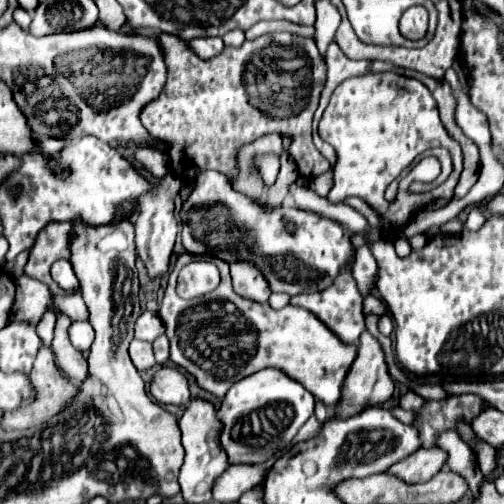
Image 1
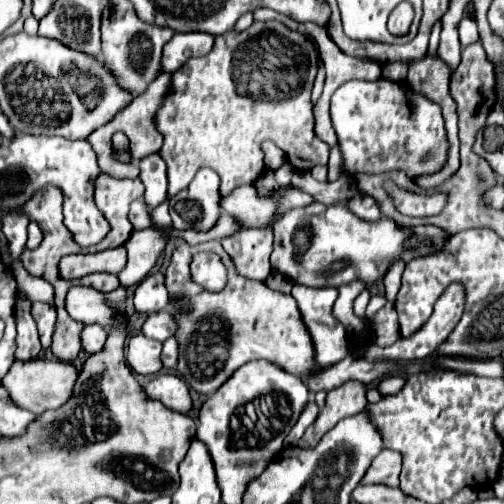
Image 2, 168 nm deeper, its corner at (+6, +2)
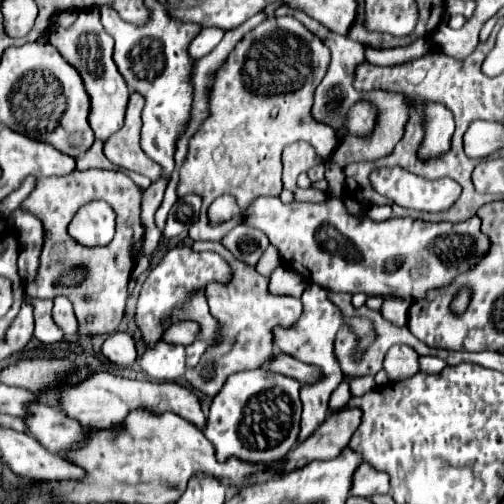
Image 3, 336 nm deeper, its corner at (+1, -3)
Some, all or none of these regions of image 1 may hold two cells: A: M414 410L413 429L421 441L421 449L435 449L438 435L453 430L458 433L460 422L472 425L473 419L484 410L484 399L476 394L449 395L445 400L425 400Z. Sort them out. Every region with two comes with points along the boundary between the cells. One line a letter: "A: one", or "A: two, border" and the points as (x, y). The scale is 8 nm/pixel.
A: one

